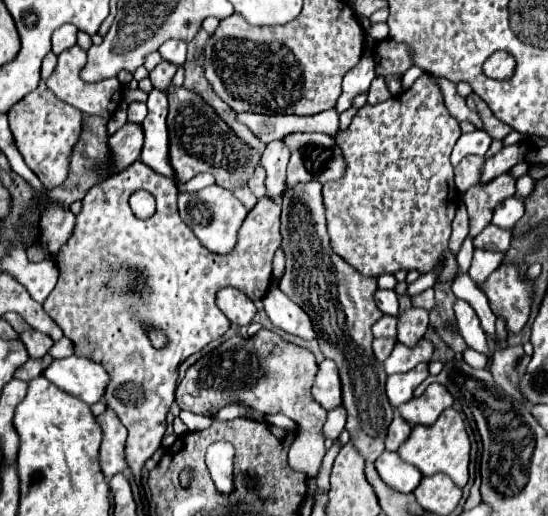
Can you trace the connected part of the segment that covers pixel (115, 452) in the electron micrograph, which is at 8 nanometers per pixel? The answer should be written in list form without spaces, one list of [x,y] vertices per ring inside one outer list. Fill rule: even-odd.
[[[107,409],[97,417],[97,423],[103,427],[103,443],[101,443],[101,469],[107,479],[117,473],[123,473],[129,465],[125,459],[125,439],[127,429],[119,421],[113,409]]]

